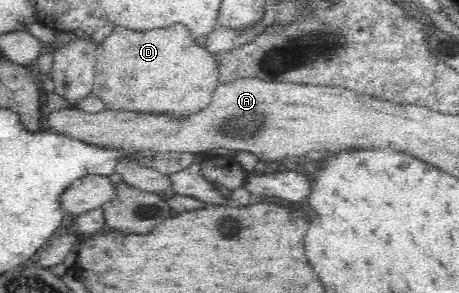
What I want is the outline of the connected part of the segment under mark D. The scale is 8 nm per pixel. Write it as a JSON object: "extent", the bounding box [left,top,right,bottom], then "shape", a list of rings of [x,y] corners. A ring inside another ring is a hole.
{"extent":[92,23,219,117],"shape":[[[183,23],[150,30],[132,30],[115,26],[96,53],[96,78],[92,93],[100,97],[107,110],[127,110],[139,113],[166,113],[174,117],[193,115],[207,107],[217,89],[219,72],[217,59],[206,47],[195,43],[191,31]]]}

